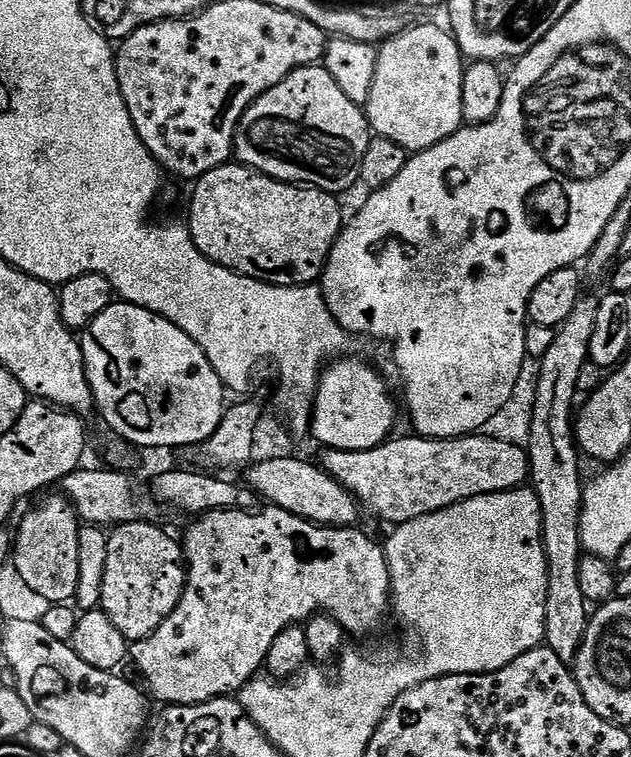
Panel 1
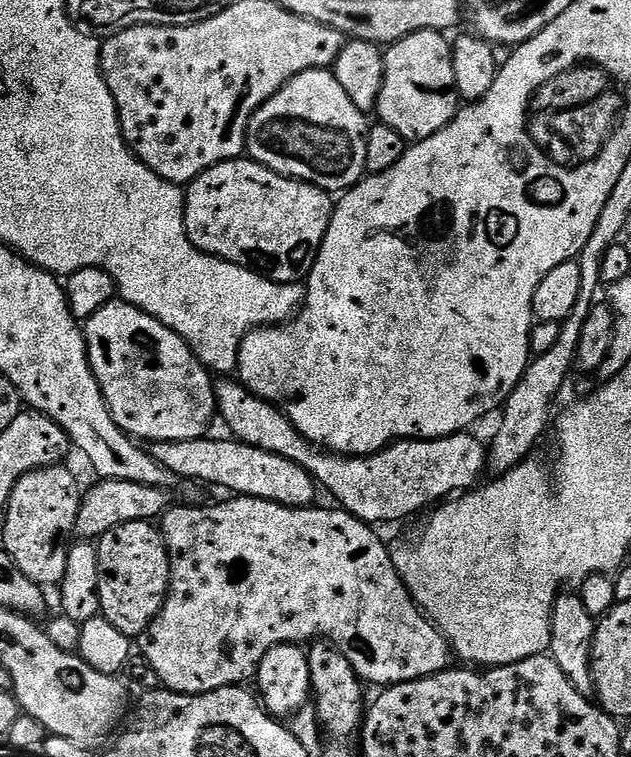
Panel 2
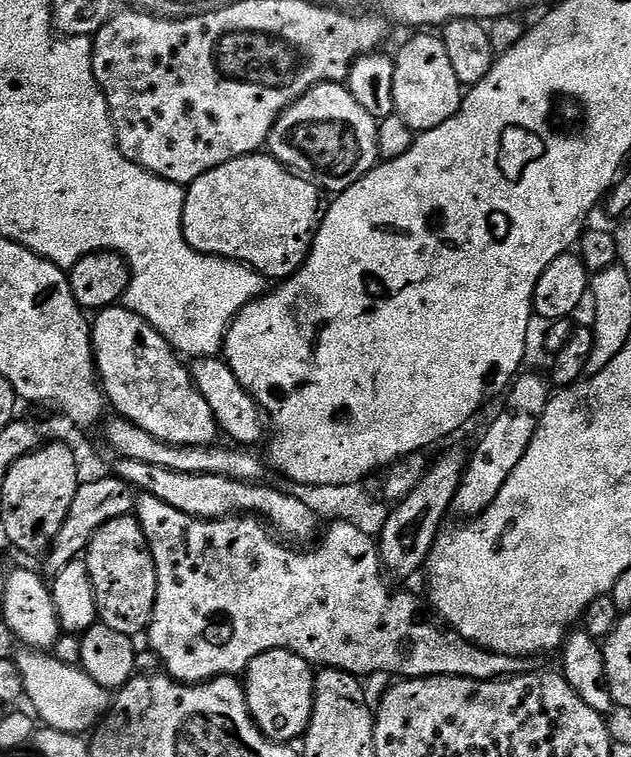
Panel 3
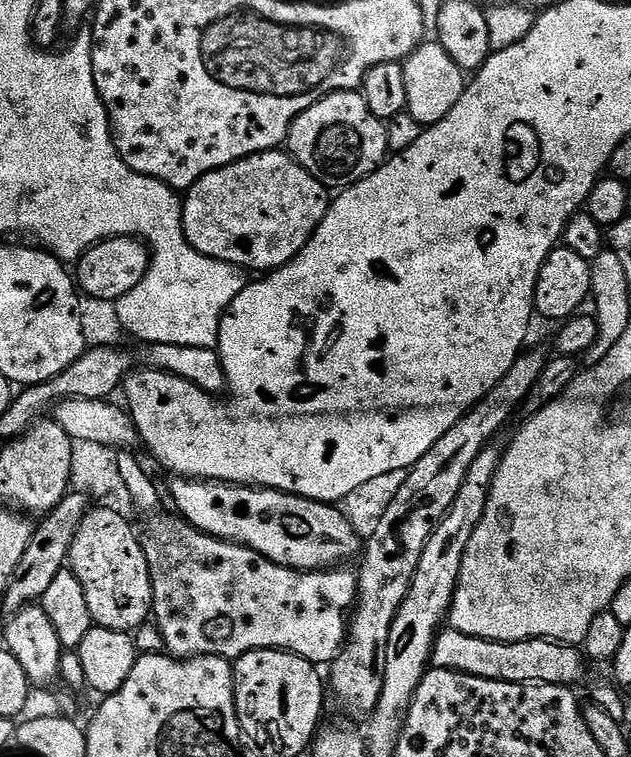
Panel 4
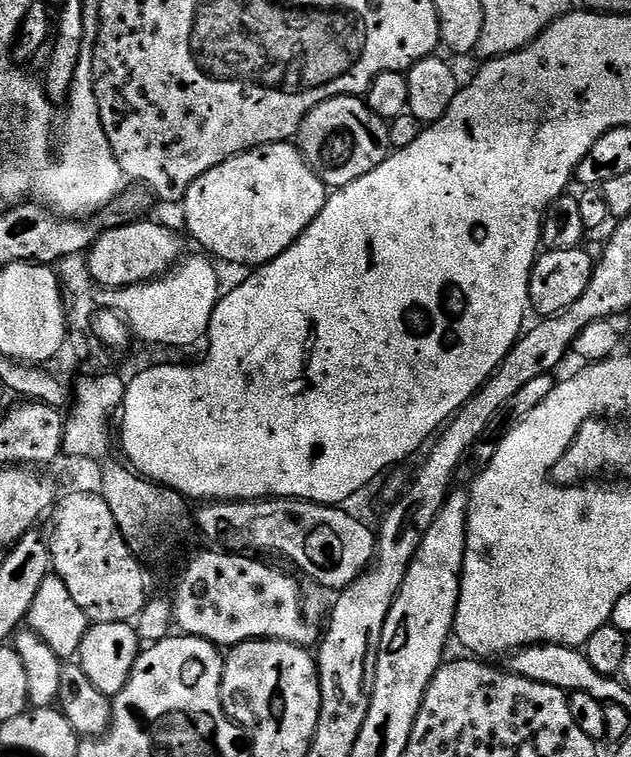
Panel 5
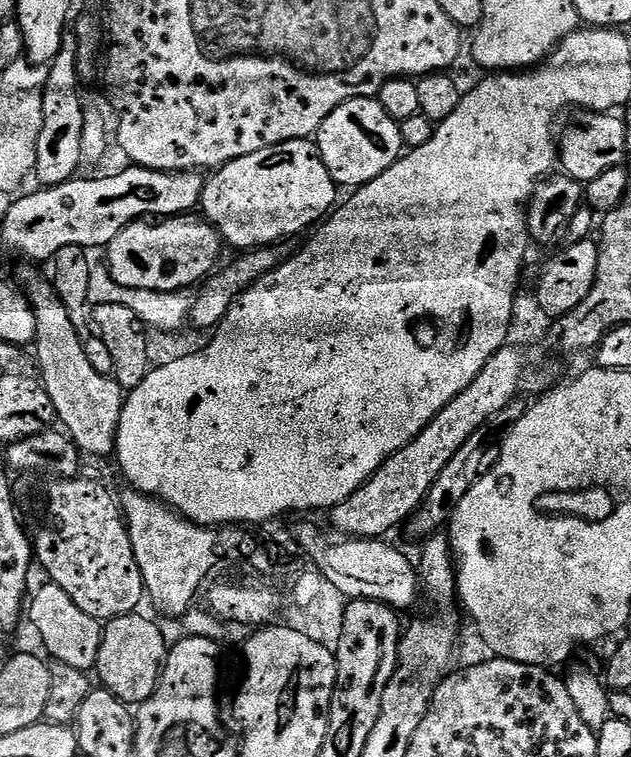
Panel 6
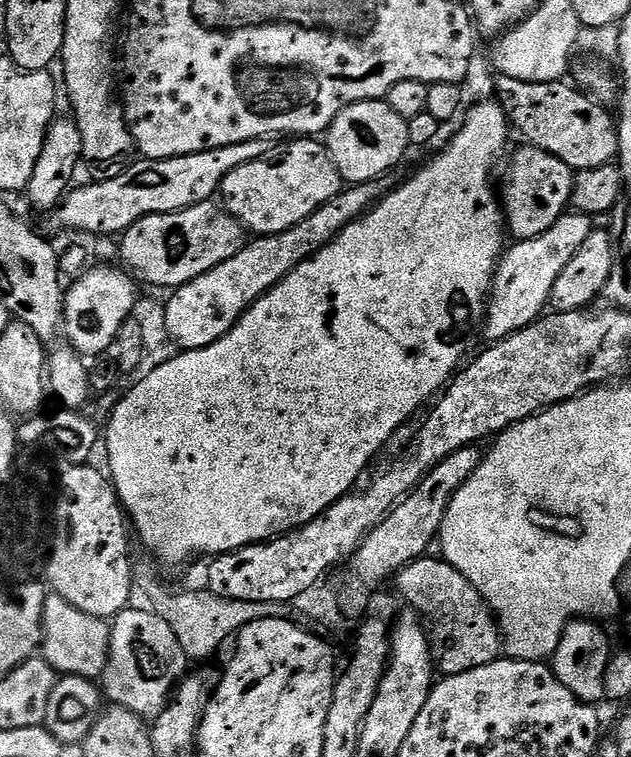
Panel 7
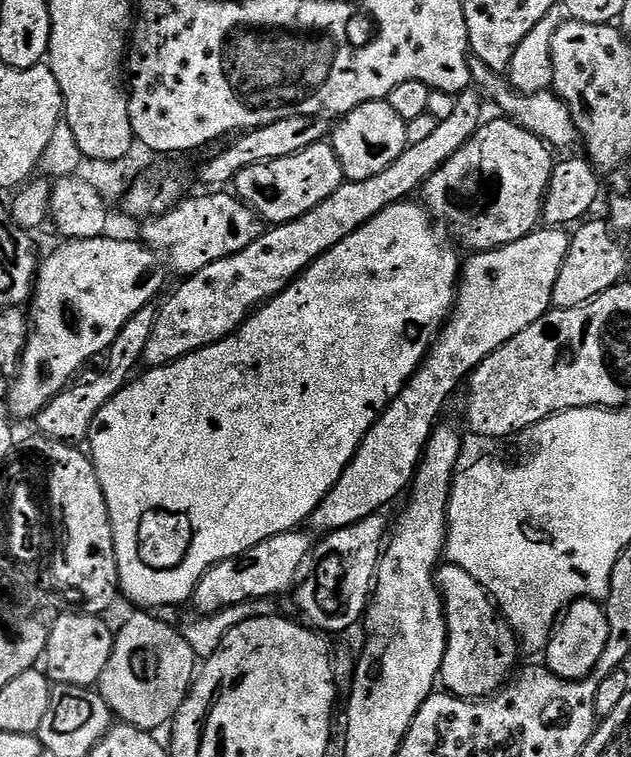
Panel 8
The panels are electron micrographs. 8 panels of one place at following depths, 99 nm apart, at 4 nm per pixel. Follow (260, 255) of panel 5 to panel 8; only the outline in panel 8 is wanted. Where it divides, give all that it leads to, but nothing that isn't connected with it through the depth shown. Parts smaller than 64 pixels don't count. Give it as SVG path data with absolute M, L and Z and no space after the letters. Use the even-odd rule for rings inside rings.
M321 142L306 146L306 150L298 150L286 158L274 158L261 164L246 166L246 170L236 176L234 192L262 220L275 226L302 218L302 214L326 202L326 198L330 198L330 194L334 194L334 190L338 190L338 186L343 183L344 171L338 162L338 154L332 149L331 143Z

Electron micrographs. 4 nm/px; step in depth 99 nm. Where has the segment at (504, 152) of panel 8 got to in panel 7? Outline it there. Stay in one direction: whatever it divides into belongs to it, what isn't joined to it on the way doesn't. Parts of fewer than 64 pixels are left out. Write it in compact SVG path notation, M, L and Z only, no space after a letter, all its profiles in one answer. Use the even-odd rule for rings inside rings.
M523 146L511 153L507 161L508 173L504 176L502 188L502 211L506 232L513 241L529 240L546 234L558 218L569 211L572 198L574 172L566 162L560 161L546 150Z

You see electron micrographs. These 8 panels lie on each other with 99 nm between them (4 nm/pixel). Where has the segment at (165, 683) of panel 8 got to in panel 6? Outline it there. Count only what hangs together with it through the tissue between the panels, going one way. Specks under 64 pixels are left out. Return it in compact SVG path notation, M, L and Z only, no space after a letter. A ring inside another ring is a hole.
M140 615L120 616L103 625L100 653L95 667L104 683L101 685L129 706L139 706L156 693L156 686L160 682L160 674L170 651L169 641L164 641L159 626Z

